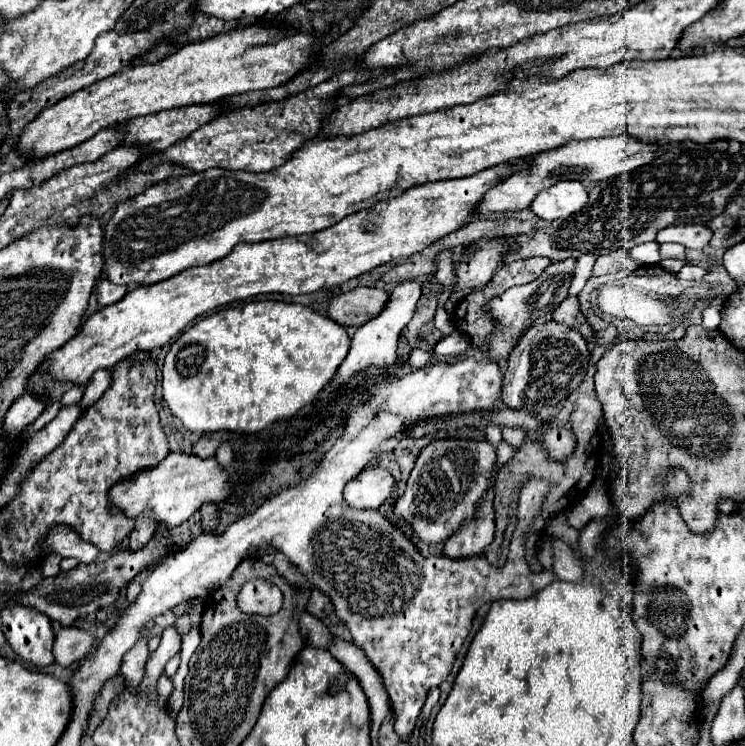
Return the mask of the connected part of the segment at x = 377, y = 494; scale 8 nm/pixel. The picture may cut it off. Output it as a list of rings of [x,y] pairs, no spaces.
[[[367,467],[343,489],[343,499],[353,509],[379,509],[391,495],[395,479],[387,469]]]

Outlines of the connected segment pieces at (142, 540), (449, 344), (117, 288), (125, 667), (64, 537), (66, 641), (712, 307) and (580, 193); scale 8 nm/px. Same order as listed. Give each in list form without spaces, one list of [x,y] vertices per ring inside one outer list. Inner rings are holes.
[[[137,517],[135,527],[129,535],[129,549],[137,551],[137,549],[145,547],[147,541],[155,535],[155,527],[157,527],[157,523],[153,521],[153,517]]]
[[[455,331],[455,333],[451,333],[449,337],[443,337],[443,339],[435,345],[433,351],[435,351],[437,355],[445,357],[445,355],[463,355],[469,347],[471,347],[469,337],[467,337],[465,333],[461,333],[461,331]]]
[[[103,279],[97,287],[97,301],[99,301],[99,309],[107,307],[107,305],[113,305],[115,301],[123,299],[127,293],[127,287],[125,285],[113,285],[111,281]]]
[[[141,637],[137,641],[137,645],[133,649],[129,649],[129,653],[125,655],[125,661],[121,665],[121,675],[125,677],[125,687],[137,689],[137,685],[141,683],[143,677],[143,669],[145,669],[145,661],[147,661],[147,639]]]
[[[55,527],[43,540],[44,551],[59,553],[61,557],[75,557],[81,563],[93,563],[99,549],[87,541],[83,541],[69,527]]]
[[[61,627],[53,641],[53,657],[61,667],[71,667],[79,663],[89,647],[93,645],[93,635],[77,627]]]
[[[715,297],[715,299],[701,311],[701,315],[703,315],[703,325],[705,325],[705,327],[719,327],[723,303],[725,303],[725,297]]]
[[[559,181],[535,197],[531,211],[539,219],[553,221],[581,211],[587,205],[587,199],[589,195],[579,181]]]

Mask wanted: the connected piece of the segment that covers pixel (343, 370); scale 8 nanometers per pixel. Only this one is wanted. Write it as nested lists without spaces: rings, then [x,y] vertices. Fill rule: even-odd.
[[[403,281],[399,283],[393,293],[391,293],[391,299],[389,303],[385,305],[385,309],[381,311],[381,315],[377,315],[375,319],[367,321],[365,325],[361,325],[353,339],[351,339],[351,349],[349,349],[349,355],[345,357],[343,365],[337,369],[337,377],[333,383],[329,383],[327,389],[333,391],[333,385],[337,387],[343,387],[349,377],[353,377],[357,371],[369,367],[369,365],[375,365],[375,367],[391,367],[397,359],[397,339],[401,335],[401,329],[409,323],[409,319],[413,317],[413,311],[415,311],[415,305],[421,297],[421,283],[419,281]]]

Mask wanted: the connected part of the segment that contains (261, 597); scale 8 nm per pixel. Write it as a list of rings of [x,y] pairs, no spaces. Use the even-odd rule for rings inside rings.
[[[253,579],[243,585],[237,596],[237,604],[244,613],[275,615],[283,605],[283,595],[273,583]]]

